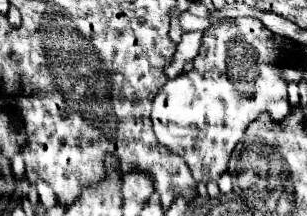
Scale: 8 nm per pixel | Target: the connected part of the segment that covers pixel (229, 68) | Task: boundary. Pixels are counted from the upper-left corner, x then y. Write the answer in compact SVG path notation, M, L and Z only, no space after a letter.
M250 17L224 21L216 29L204 33L200 53L194 59L194 69L168 81L158 91L152 101L152 123L156 139L160 145L168 147L172 153L178 153L186 161L194 181L218 181L220 175L228 169L230 155L236 143L242 139L246 127L262 113L268 113L270 119L278 123L288 115L288 83L278 71L278 67L282 67L278 66L280 56L281 46L272 41L270 31L260 21Z

